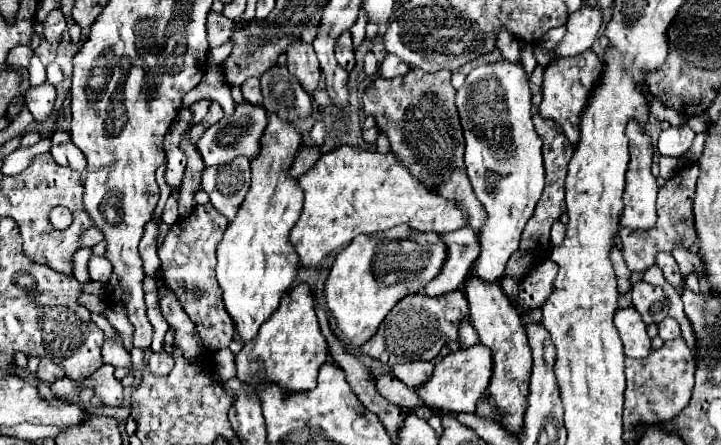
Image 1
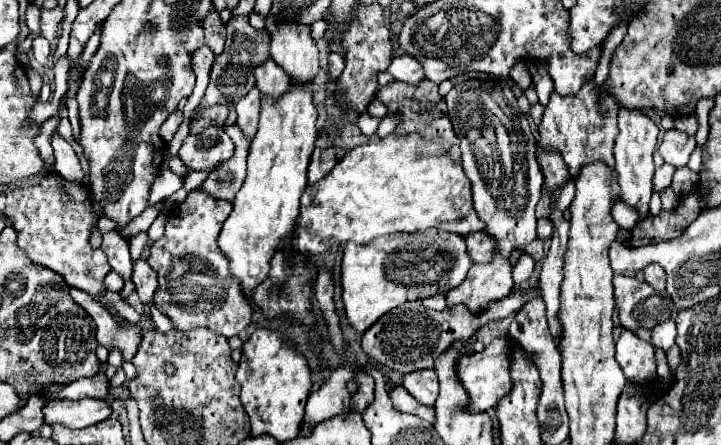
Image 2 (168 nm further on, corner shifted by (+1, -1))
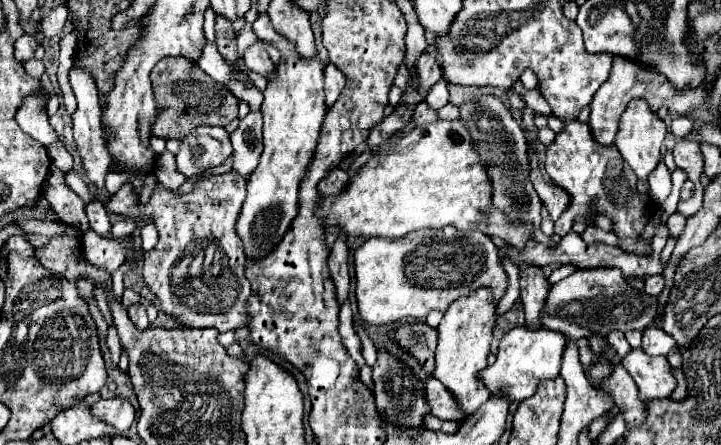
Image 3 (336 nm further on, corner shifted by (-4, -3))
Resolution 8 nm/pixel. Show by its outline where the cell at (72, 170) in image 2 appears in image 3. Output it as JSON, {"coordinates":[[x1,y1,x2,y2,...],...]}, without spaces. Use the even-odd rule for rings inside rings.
{"coordinates":[[40,84,40,90,26,96,16,112,16,122,20,128,24,128,24,132,28,136,32,136,34,140,38,140,40,144,48,146,52,142,58,140,56,132,52,130,52,126,48,124,48,116,46,116,46,104,44,100,48,100,48,92,46,88]]}

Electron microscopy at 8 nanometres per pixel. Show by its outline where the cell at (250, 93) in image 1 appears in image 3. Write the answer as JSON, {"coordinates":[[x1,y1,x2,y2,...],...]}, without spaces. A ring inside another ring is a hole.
{"coordinates":[[250,112,240,120,240,126,230,134,234,154,232,168,242,176,250,176,262,154,262,116,260,112]]}

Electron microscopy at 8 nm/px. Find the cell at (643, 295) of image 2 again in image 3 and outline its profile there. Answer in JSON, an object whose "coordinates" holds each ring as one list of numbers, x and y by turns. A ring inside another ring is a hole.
{"coordinates":[[592,268,576,270,568,278,554,284,546,296,544,312,540,316,542,326,550,330,560,330,568,338,578,340,582,336,602,334,608,336,610,330,646,330,656,320,656,300,642,290,632,288,620,270,616,268]]}

